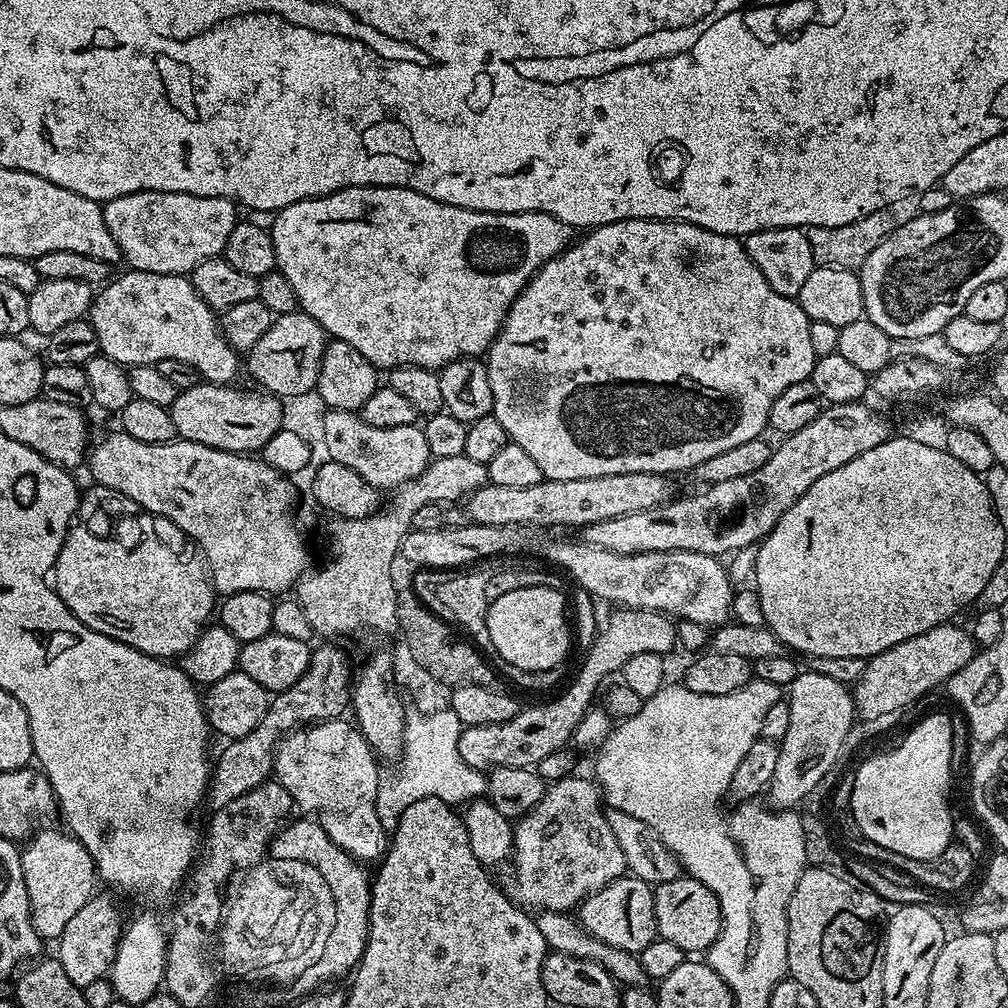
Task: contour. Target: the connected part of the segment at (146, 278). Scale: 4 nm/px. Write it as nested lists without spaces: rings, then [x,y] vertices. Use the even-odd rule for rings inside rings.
[[[125,271],[125,276],[109,279],[95,293],[90,309],[90,319],[94,334],[98,334],[101,353],[114,362],[125,366],[137,364],[154,364],[162,359],[177,359],[188,363],[199,373],[201,381],[210,384],[232,384],[236,371],[241,371],[241,357],[226,342],[218,323],[217,313],[212,311],[206,302],[194,290],[187,275],[171,276],[170,274],[150,274],[149,272]]]

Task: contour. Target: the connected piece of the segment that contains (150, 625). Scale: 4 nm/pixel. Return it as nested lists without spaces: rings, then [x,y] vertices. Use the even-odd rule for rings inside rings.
[[[82,526],[69,528],[62,542],[62,550],[58,550],[56,567],[50,573],[57,594],[87,628],[98,634],[106,634],[106,638],[114,638],[142,654],[155,656],[157,660],[165,662],[183,657],[195,646],[200,633],[209,627],[218,604],[207,568],[195,555],[183,556],[168,544],[159,545],[146,540],[132,549],[112,539],[90,534],[90,530]]]

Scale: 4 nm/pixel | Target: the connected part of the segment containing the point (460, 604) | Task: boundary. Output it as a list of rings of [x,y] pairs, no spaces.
[[[494,558],[455,570],[420,570],[410,584],[411,591],[438,618],[455,626],[470,637],[471,643],[481,650],[491,649],[490,630],[486,626],[486,614],[492,600],[488,598],[488,584],[494,580]]]

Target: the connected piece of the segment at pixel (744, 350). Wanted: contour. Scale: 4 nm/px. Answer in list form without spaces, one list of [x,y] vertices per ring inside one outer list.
[[[619,220],[603,224],[597,228],[585,231],[580,241],[569,243],[568,247],[556,257],[555,260],[546,262],[533,276],[526,287],[520,291],[518,298],[512,303],[512,308],[508,312],[508,317],[504,320],[504,325],[500,327],[500,333],[494,338],[494,342],[486,353],[486,363],[490,374],[490,390],[494,393],[494,406],[492,415],[502,422],[502,430],[506,430],[511,443],[522,446],[530,458],[534,458],[534,463],[542,469],[545,480],[573,480],[574,478],[602,478],[610,474],[638,474],[639,472],[658,472],[661,474],[673,474],[672,472],[684,472],[695,470],[698,462],[706,462],[706,458],[714,458],[714,454],[722,454],[722,450],[731,450],[733,446],[740,445],[741,442],[759,440],[765,435],[770,418],[770,406],[774,406],[775,400],[784,393],[790,386],[803,380],[811,380],[812,371],[816,365],[818,357],[814,354],[814,345],[810,338],[810,326],[812,321],[802,310],[799,299],[783,296],[776,298],[774,306],[760,306],[754,316],[744,316],[742,312],[722,312],[728,310],[728,306],[720,306],[720,296],[714,296],[714,290],[710,294],[710,302],[704,298],[704,272],[710,272],[712,284],[720,290],[720,240],[727,238],[726,234],[714,234],[705,228],[699,228],[693,224],[685,224],[678,220]]]

